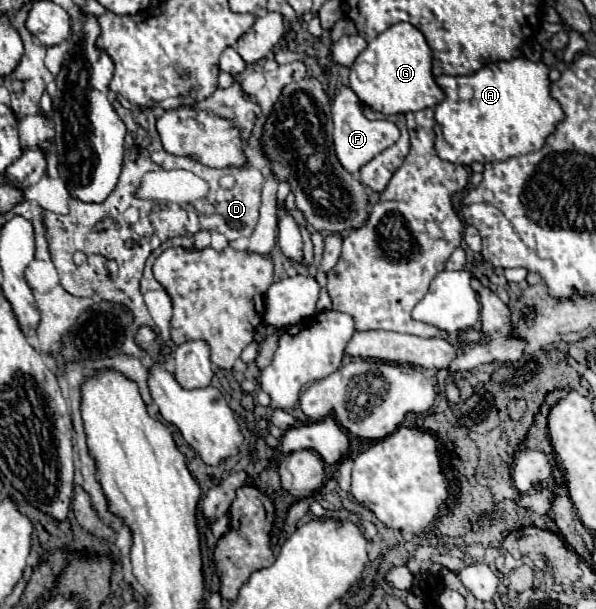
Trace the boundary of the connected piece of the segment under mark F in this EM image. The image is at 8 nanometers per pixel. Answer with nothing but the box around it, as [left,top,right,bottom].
[332,87,400,173]

